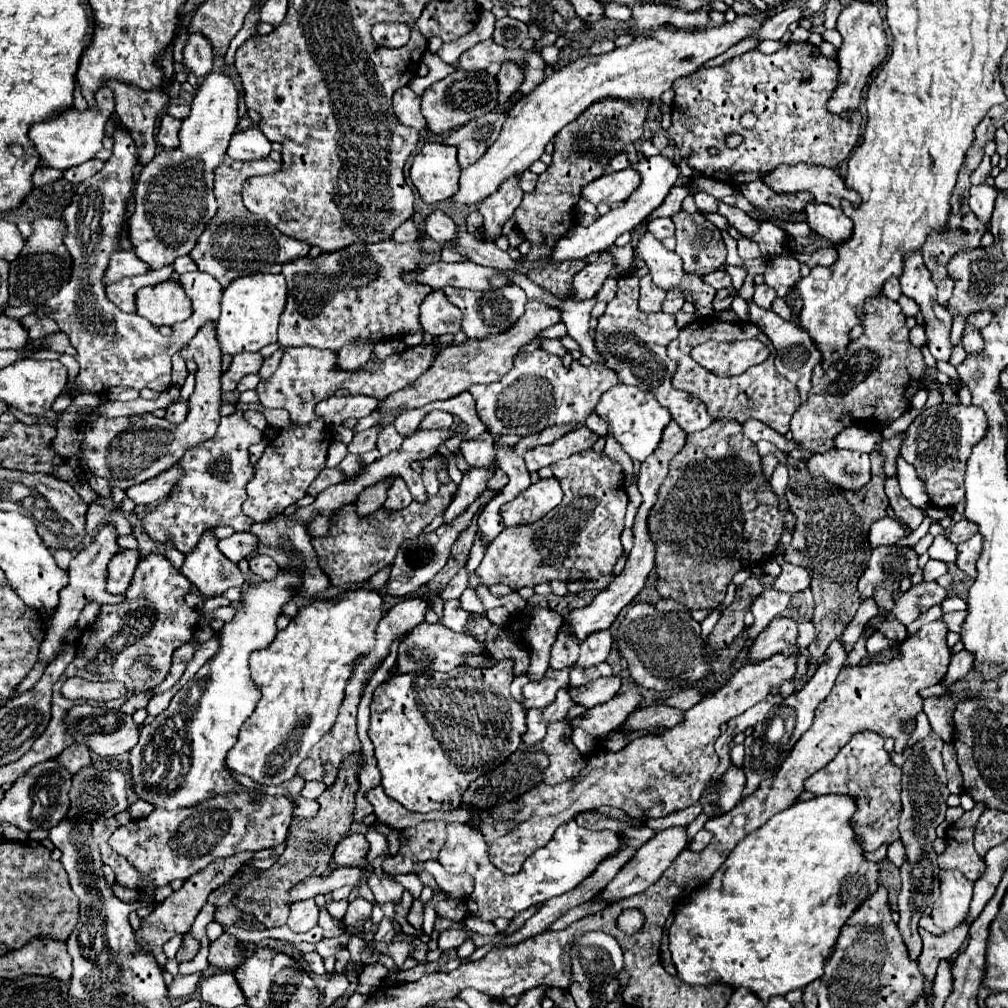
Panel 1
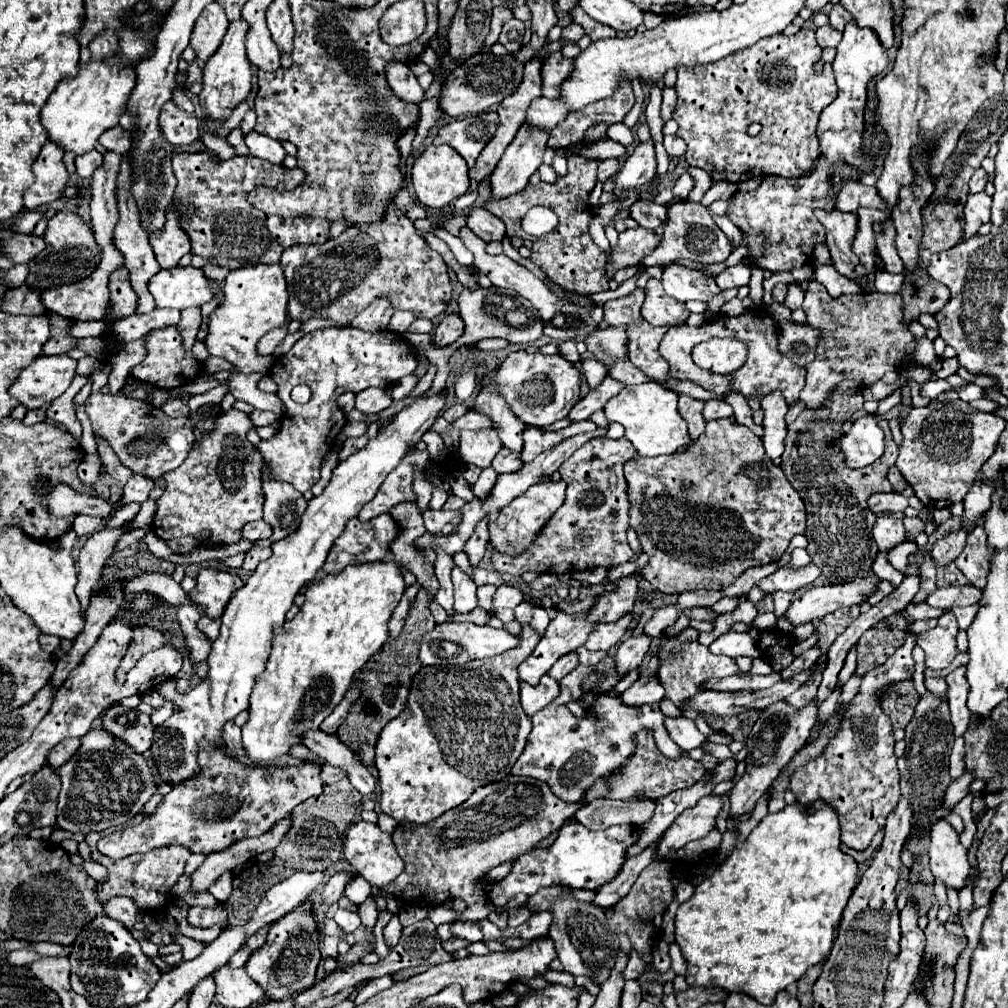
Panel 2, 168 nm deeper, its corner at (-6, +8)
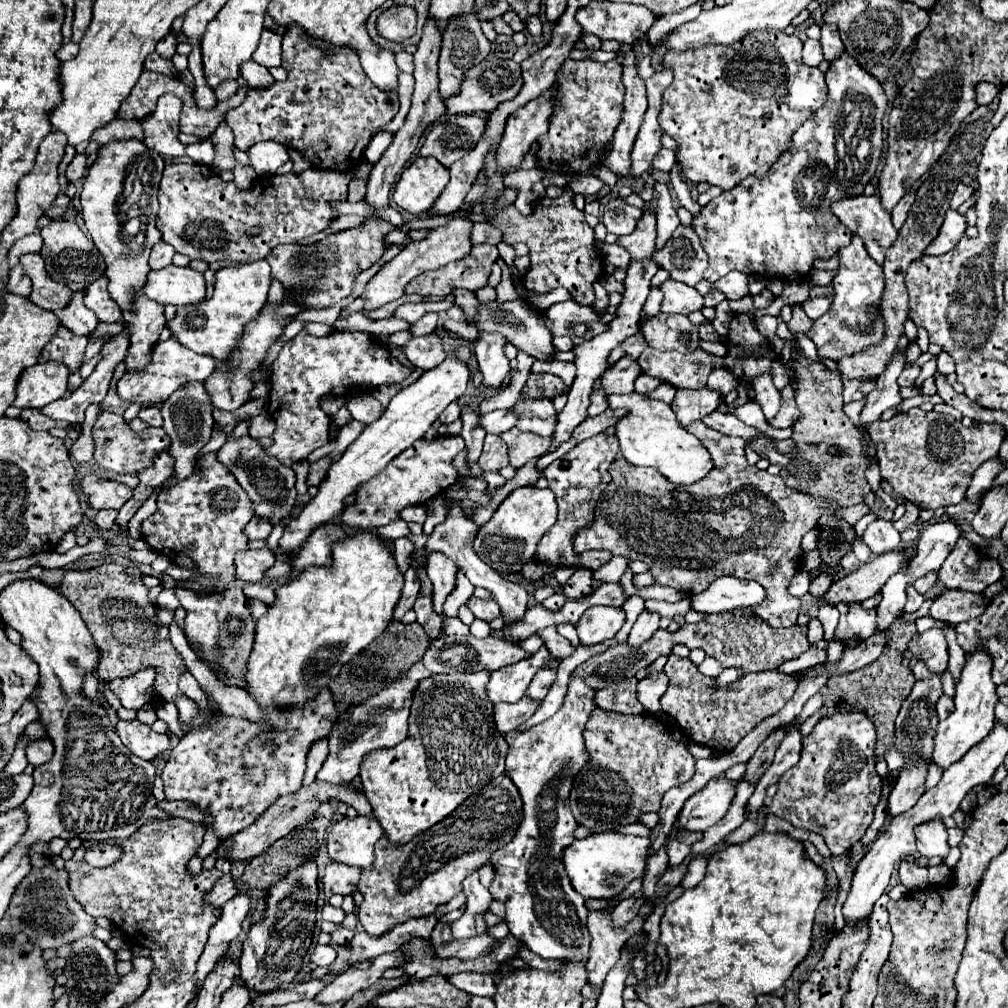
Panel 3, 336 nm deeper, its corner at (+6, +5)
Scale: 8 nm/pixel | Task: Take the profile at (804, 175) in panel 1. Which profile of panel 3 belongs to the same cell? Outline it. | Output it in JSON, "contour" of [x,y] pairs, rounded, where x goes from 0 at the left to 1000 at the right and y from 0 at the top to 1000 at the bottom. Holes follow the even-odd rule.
{"contour":[[[871,193],[845,195],[825,201],[827,213],[835,223],[843,227],[845,233],[851,233],[857,239],[861,253],[875,263],[881,245],[889,239],[889,227],[885,223],[885,215],[877,209]]]}

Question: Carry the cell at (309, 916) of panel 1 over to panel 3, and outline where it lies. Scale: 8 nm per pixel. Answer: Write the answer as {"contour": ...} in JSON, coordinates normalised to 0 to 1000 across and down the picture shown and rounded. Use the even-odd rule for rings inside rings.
{"contour":[[[329,854],[323,858],[323,868],[321,868],[321,888],[327,892],[329,888],[349,888],[353,884],[357,872],[357,860],[345,860],[339,856]]]}

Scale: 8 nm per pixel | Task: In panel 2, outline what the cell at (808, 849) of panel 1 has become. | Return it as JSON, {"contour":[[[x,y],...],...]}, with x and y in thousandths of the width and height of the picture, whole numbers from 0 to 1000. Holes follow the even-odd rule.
{"contour":[[[810,794],[810,798],[804,798],[802,802],[794,802],[794,798],[782,798],[778,800],[774,806],[770,808],[760,808],[754,817],[742,827],[742,831],[732,837],[732,841],[720,851],[718,857],[714,857],[706,869],[702,869],[700,873],[696,873],[687,891],[681,893],[679,897],[673,899],[671,905],[671,935],[677,942],[677,948],[683,954],[683,964],[681,964],[681,974],[685,978],[712,978],[712,980],[720,980],[722,984],[738,984],[742,988],[746,988],[748,992],[752,992],[754,996],[766,996],[770,986],[774,982],[778,982],[782,976],[788,976],[794,972],[794,968],[813,956],[815,952],[821,950],[825,935],[827,935],[827,927],[829,927],[829,919],[835,913],[835,903],[839,899],[839,895],[845,889],[845,883],[851,877],[851,855],[835,845],[835,833],[833,833],[833,812],[829,810],[829,802],[823,802],[823,798],[817,798],[815,794]]]}

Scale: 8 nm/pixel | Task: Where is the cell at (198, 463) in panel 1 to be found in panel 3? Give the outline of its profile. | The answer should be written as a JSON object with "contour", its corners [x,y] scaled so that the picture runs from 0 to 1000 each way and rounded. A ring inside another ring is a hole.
{"contour":[[[208,449],[196,455],[187,475],[157,491],[157,505],[139,519],[139,529],[153,547],[165,551],[173,561],[192,566],[194,578],[204,586],[216,586],[234,574],[232,551],[246,545],[248,535],[242,531],[242,523],[250,513],[250,497],[230,469],[214,457],[214,449]]]}

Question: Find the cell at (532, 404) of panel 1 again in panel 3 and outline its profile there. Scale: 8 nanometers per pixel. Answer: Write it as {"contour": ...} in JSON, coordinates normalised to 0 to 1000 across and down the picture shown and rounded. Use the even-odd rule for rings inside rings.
{"contour":[[[514,396],[510,402],[514,410],[514,424],[518,428],[532,430],[536,434],[548,434],[554,410],[548,402],[548,396]]]}

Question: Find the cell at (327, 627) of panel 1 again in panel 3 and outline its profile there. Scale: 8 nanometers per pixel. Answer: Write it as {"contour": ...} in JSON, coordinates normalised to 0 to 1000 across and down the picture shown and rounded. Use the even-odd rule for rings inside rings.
{"contour":[[[357,527],[331,539],[327,563],[304,563],[272,586],[274,594],[254,618],[244,686],[260,703],[302,699],[337,668],[341,658],[381,628],[399,582],[401,572],[389,545],[375,529]]]}

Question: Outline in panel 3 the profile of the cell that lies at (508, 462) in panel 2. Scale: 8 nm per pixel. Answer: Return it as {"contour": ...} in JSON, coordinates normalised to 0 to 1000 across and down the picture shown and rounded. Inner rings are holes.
{"contour":[[[482,432],[480,445],[474,455],[478,467],[496,467],[504,461],[504,445],[494,432]]]}

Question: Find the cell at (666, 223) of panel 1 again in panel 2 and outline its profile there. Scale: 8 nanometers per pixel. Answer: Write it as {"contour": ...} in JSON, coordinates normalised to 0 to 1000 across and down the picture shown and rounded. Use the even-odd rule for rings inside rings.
{"contour":[[[635,196],[625,204],[625,214],[641,228],[655,228],[661,220],[661,204]]]}

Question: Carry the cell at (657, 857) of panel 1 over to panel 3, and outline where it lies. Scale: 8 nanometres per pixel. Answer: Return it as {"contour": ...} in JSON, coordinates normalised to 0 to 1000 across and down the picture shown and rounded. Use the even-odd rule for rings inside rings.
{"contour":[[[720,769],[704,773],[690,789],[687,789],[681,795],[679,803],[673,809],[675,813],[673,820],[687,824],[700,824],[720,809],[728,789],[730,789],[730,775],[722,773]]]}

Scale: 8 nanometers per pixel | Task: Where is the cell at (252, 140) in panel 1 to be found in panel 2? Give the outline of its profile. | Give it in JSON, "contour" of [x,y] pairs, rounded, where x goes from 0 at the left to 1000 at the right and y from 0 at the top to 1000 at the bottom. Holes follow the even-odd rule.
{"contour":[[[250,129],[250,131],[246,131],[242,135],[242,141],[244,141],[244,145],[246,145],[250,155],[260,157],[260,159],[268,159],[272,163],[280,163],[282,161],[284,149],[280,147],[280,143],[276,139]]]}

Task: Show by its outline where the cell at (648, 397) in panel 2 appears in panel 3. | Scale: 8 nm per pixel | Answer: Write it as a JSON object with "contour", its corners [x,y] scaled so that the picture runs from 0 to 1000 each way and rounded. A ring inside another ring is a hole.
{"contour":[[[629,388],[623,392],[603,392],[603,400],[605,400],[605,406],[623,408],[623,412],[619,412],[611,420],[611,434],[615,438],[617,451],[627,461],[649,463],[667,481],[687,481],[698,475],[708,463],[702,445],[694,439],[694,436],[690,436],[687,430],[675,424],[669,408],[659,398],[649,398]]]}

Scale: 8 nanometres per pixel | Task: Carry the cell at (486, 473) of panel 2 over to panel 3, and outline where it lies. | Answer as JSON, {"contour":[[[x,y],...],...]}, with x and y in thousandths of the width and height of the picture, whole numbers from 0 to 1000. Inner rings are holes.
{"contour":[[[462,402],[458,406],[458,436],[462,438],[462,443],[464,443],[464,459],[466,459],[466,465],[472,473],[478,473],[478,465],[474,463],[474,453],[476,453],[476,447],[478,447],[478,439],[480,439],[480,424],[476,424],[476,410],[470,408],[466,402]]]}

